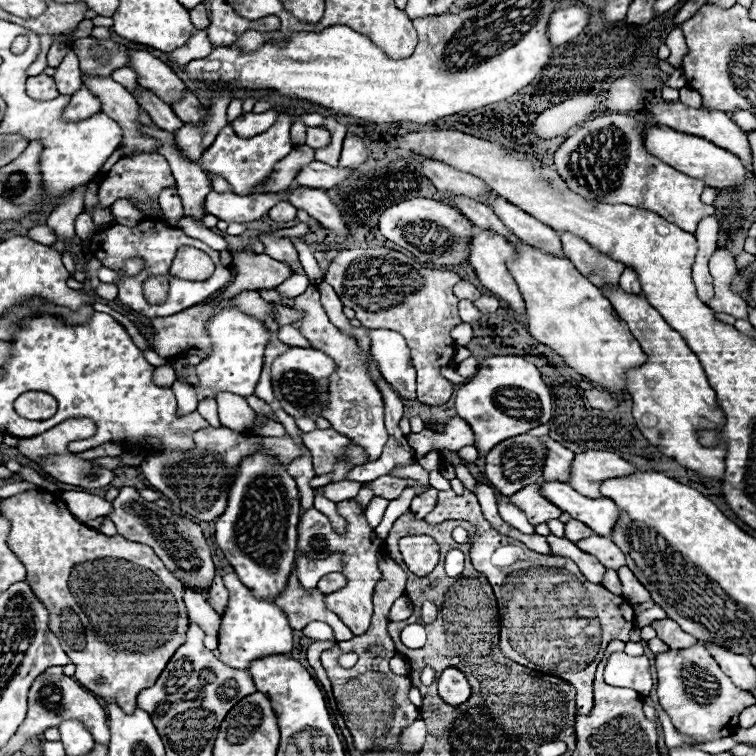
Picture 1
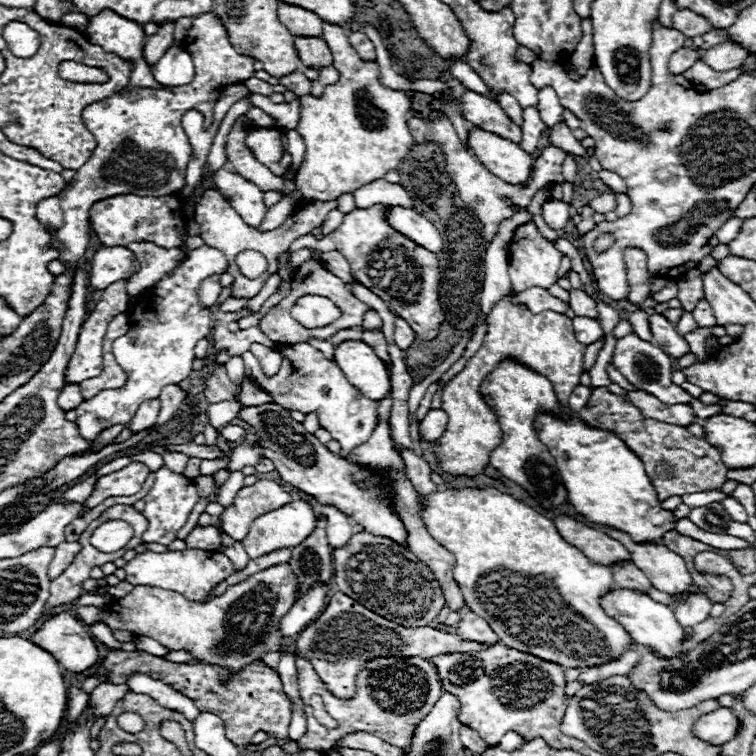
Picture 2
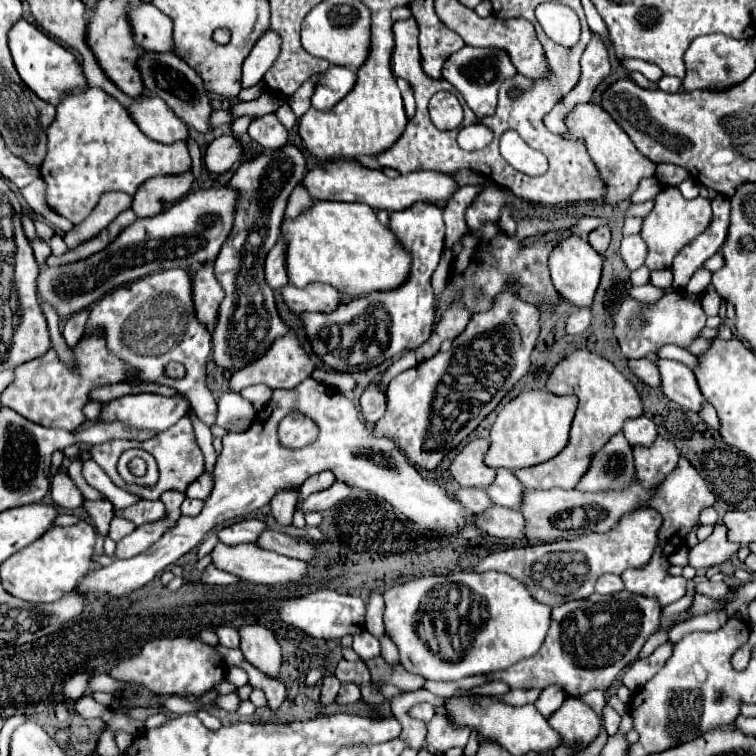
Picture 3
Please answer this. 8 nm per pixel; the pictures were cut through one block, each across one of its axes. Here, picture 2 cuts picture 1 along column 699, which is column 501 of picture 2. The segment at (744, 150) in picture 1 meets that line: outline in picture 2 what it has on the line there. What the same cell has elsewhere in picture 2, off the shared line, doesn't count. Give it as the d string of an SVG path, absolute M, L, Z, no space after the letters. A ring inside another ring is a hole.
M464 90L460 98L460 108L462 108L462 116L474 126L484 128L488 132L494 132L514 142L522 140L520 126L516 126L494 100L472 90Z

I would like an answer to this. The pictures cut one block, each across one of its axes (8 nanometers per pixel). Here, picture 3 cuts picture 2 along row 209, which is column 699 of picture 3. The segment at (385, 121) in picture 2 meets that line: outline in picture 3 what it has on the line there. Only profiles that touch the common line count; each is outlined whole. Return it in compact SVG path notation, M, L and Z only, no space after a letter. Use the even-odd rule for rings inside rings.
M702 268L696 270L694 276L690 278L688 286L686 286L686 292L688 294L702 294L704 288L708 286L708 282L710 282L710 276L712 276L712 272L708 272L708 270L702 270Z

